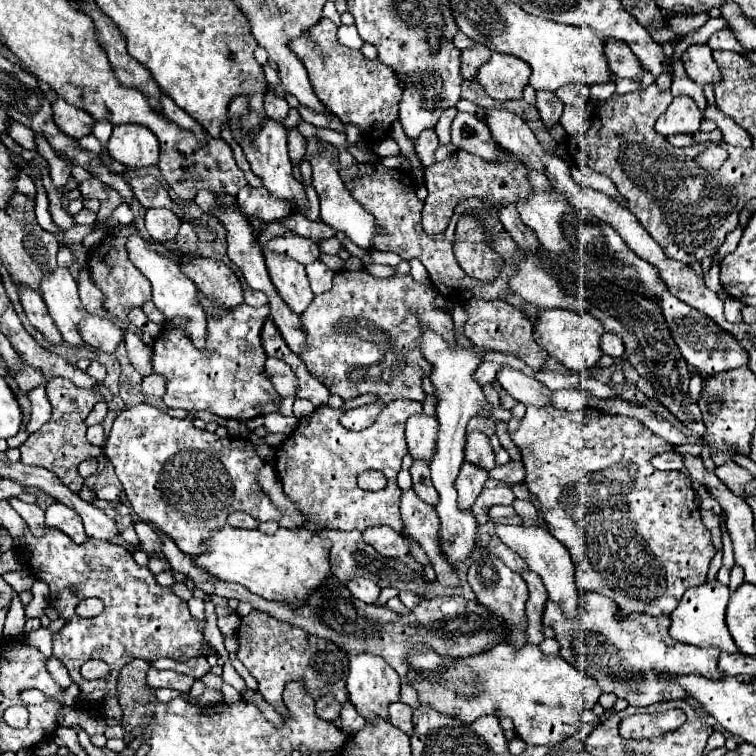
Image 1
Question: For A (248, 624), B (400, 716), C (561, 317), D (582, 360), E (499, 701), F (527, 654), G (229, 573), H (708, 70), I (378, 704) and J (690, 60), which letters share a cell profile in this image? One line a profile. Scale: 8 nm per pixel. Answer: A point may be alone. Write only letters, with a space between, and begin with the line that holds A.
A
B
C D
E F
G
H J
I

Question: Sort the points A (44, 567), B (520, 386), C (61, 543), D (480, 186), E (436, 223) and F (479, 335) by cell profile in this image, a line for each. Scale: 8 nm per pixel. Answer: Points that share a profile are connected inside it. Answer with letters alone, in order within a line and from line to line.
A C
B
D E
F

